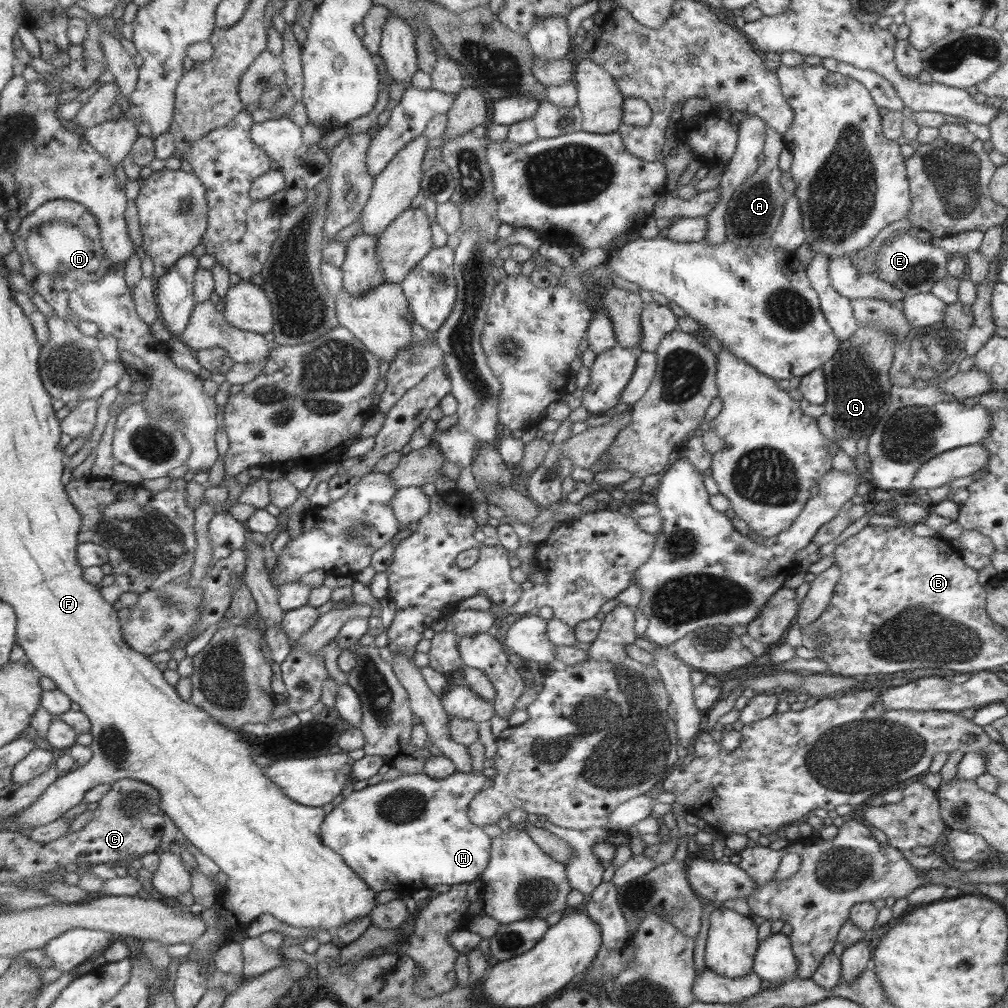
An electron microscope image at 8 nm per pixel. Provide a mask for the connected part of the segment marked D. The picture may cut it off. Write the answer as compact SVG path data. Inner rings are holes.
M69 199L48 200L22 217L17 227L17 238L13 238L13 250L19 254L21 262L18 272L29 286L35 289L35 293L41 295L53 309L54 316L68 321L71 314L69 294L85 283L99 281L112 265L105 256L99 233L96 218L82 204Z

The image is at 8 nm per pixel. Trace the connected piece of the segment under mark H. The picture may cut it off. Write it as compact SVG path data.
M456 771L453 775L449 775L443 779L433 779L425 774L417 773L399 776L388 782L381 781L378 784L373 784L373 786L367 785L366 788L362 790L357 790L357 792L352 791L324 817L319 831L321 842L325 844L325 846L328 846L333 852L336 852L344 860L344 863L353 870L353 873L363 879L363 883L365 883L373 893L378 893L383 890L393 890L393 892L402 896L411 895L413 892L421 889L430 890L431 886L439 884L449 886L461 883L469 884L473 882L477 875L481 875L490 857L491 838L483 832L481 827L475 826L469 818L467 818L466 814L469 802L481 791L481 786L483 786L484 782L485 776L483 776L481 771L473 771L471 774Z

